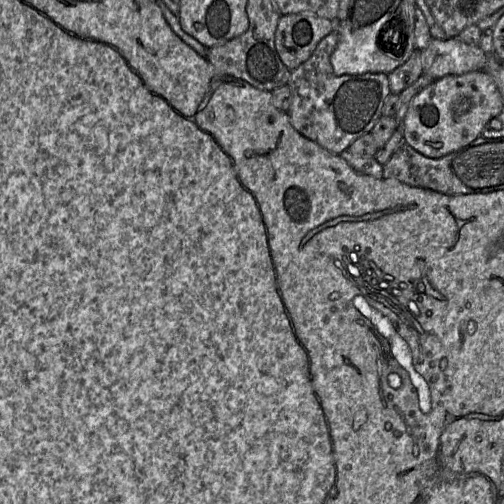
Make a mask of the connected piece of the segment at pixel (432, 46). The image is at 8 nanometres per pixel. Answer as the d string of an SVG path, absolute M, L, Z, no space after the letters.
M457 38L436 39L421 50L423 73L438 80L446 75L483 70L489 55L480 46L470 45Z

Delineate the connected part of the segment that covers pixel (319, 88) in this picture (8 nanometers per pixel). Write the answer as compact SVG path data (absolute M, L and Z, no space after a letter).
M334 29L319 42L307 61L291 71L288 85L292 101L287 111L291 124L299 133L337 155L348 149L357 138L372 131L391 93L386 73L341 76L334 73L330 57L338 39L338 31Z

